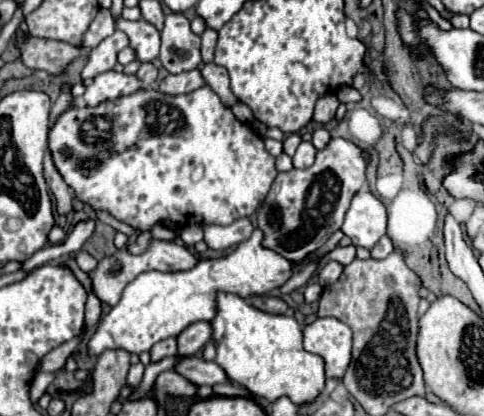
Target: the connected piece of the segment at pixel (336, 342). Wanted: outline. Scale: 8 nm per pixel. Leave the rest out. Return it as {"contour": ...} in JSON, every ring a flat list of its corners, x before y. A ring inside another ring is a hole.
{"contour":[[315,319,303,329,303,347,323,357,325,377,343,379,351,361,351,329,339,319]]}

